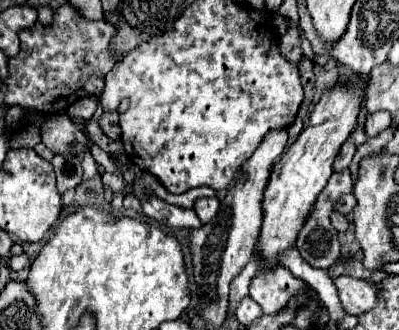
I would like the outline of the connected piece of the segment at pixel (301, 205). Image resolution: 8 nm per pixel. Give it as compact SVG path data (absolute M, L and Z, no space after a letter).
M355 76L351 84L333 84L323 90L321 100L315 104L307 128L297 136L289 150L279 158L271 170L271 178L263 200L263 226L257 242L257 252L263 258L263 268L277 266L277 254L295 246L297 234L303 228L317 196L327 186L333 172L333 160L341 144L351 136L357 126L359 106L367 90L367 76Z

